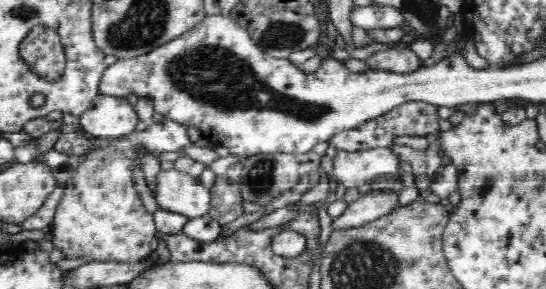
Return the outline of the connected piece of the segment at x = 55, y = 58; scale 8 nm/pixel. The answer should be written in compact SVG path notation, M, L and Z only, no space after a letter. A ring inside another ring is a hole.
M45 26L34 27L20 45L20 53L34 72L46 78L58 77L65 66L59 35Z

